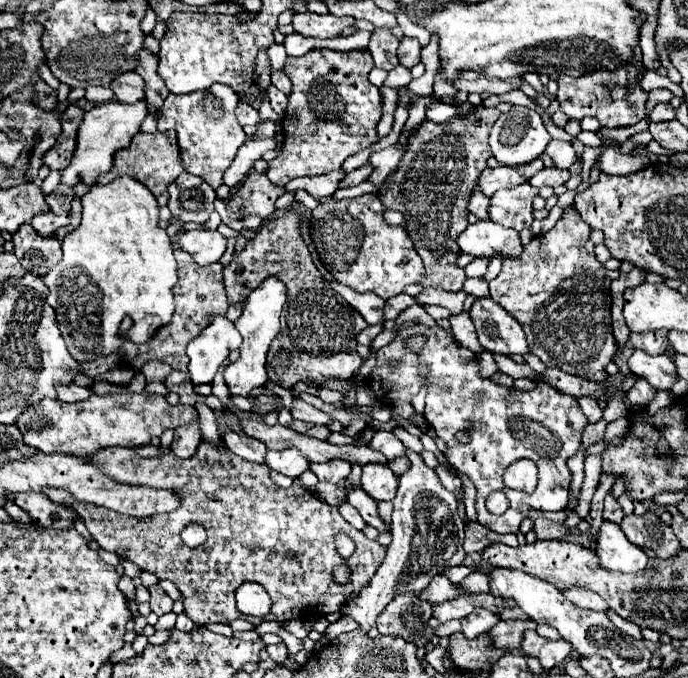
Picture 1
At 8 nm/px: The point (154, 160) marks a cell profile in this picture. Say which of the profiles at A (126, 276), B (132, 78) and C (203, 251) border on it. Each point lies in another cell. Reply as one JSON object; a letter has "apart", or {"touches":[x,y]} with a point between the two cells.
{"A":{"touches":[134,179]},"B":"apart","C":"apart"}

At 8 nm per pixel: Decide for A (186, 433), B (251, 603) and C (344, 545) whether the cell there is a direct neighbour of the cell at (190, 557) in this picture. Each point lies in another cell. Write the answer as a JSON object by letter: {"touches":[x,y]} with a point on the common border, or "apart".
{"A":{"touches":[187,457]},"B":{"touches":[262,587]},"C":{"touches":[336,548]}}

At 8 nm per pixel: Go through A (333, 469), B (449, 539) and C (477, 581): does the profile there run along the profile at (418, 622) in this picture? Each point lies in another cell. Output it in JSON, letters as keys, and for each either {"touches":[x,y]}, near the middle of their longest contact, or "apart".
{"A":"apart","B":{"touches":[391,601]},"C":"apart"}

